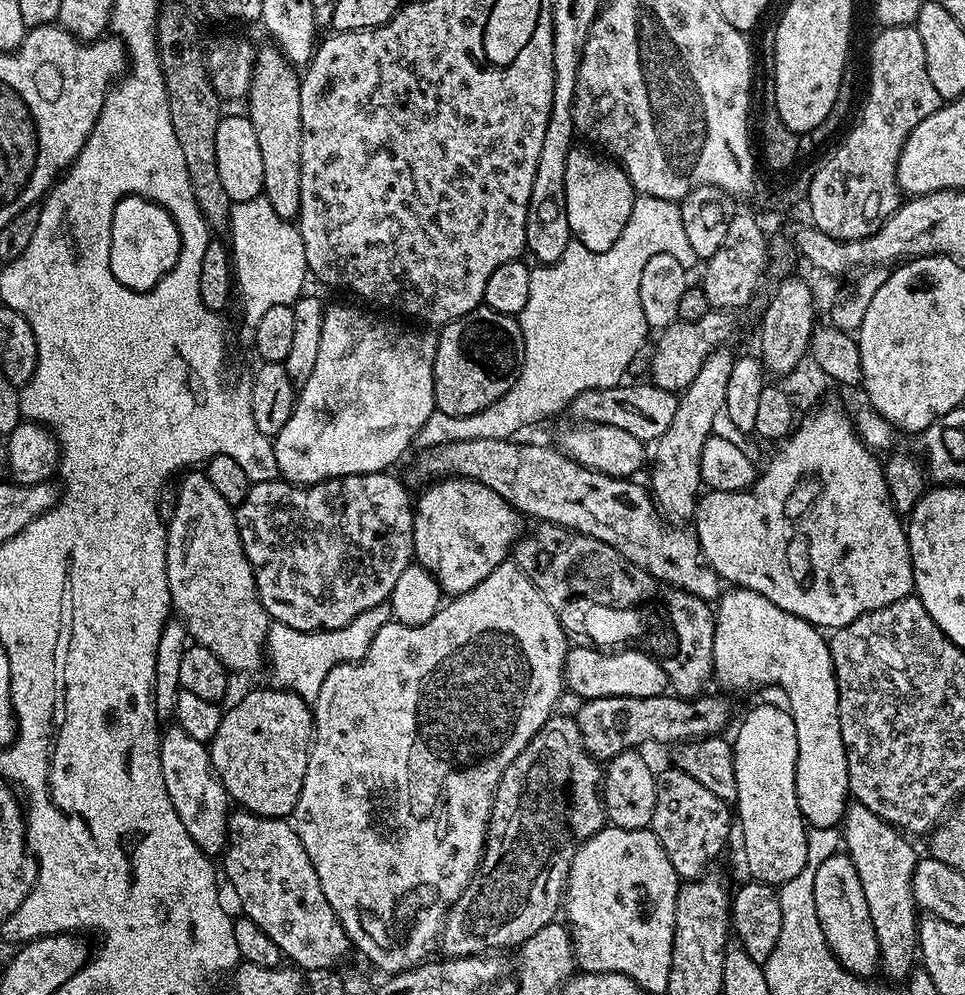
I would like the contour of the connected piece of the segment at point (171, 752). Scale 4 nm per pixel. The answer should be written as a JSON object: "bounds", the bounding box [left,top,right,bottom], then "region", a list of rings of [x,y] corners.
{"bounds":[160,726,230,854],"region":[[[172,726],[168,733],[163,733],[160,740],[160,765],[162,778],[166,782],[166,790],[170,794],[170,802],[174,802],[174,810],[178,810],[178,818],[182,818],[182,826],[190,834],[193,842],[205,854],[223,853],[226,848],[224,835],[228,832],[228,804],[230,792],[216,781],[212,773],[212,760],[208,757],[209,745],[202,740],[190,738],[179,726]]]}

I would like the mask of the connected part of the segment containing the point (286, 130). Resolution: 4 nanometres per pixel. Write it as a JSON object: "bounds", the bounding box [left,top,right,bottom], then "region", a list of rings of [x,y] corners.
{"bounds":[246,47,301,220],"region":[[[279,47],[264,48],[255,55],[252,81],[248,87],[246,115],[258,134],[258,150],[262,150],[264,167],[263,195],[283,220],[292,220],[300,210],[300,117],[301,73],[290,63]]]}

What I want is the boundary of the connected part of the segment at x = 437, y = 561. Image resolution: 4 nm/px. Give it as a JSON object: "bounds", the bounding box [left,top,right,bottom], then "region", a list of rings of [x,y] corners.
{"bounds":[414,478,522,594],"region":[[[446,478],[436,484],[428,493],[425,494],[421,500],[418,500],[418,507],[414,512],[414,523],[416,529],[414,530],[414,556],[418,564],[425,569],[425,571],[435,577],[436,583],[439,587],[448,594],[459,594],[461,592],[469,592],[474,586],[478,586],[480,582],[485,580],[488,575],[493,572],[499,564],[505,563],[509,559],[510,553],[513,551],[514,545],[517,543],[518,537],[516,535],[520,532],[520,520],[522,516],[517,509],[513,508],[511,504],[500,497],[494,490],[490,490],[485,484],[479,484],[477,480],[461,480],[459,478]]]}

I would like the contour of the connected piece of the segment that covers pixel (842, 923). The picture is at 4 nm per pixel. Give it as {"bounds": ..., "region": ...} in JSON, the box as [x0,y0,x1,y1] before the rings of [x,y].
{"bounds":[814,854,882,978],"region":[[[835,854],[818,866],[814,875],[814,906],[824,931],[824,940],[840,967],[853,976],[872,978],[868,976],[878,972],[882,949],[870,918],[870,901],[862,890],[862,882],[851,856]]]}

